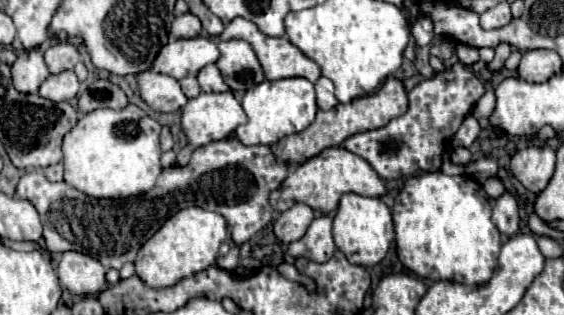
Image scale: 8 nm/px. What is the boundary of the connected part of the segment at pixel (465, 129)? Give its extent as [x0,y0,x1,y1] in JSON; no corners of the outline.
[451,116,481,148]

